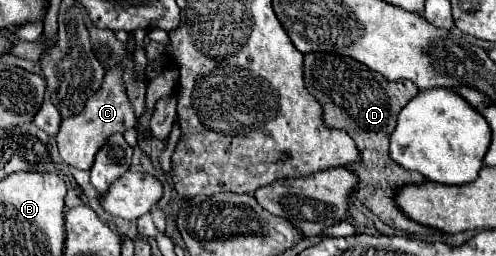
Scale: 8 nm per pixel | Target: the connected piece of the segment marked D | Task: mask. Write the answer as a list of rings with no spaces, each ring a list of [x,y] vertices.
[[[310,52],[304,56],[304,82],[310,94],[320,102],[324,108],[324,122],[330,128],[340,128],[348,132],[362,156],[358,166],[352,170],[358,174],[360,184],[354,196],[372,210],[382,222],[390,224],[396,230],[404,230],[408,234],[434,234],[438,230],[428,228],[410,220],[396,204],[396,194],[406,184],[424,184],[426,180],[422,174],[408,172],[398,166],[388,152],[390,132],[394,132],[398,112],[418,94],[418,88],[410,80],[390,82],[378,72],[370,70],[368,66],[356,62],[354,58],[340,56],[340,54],[326,54],[326,52]]]

